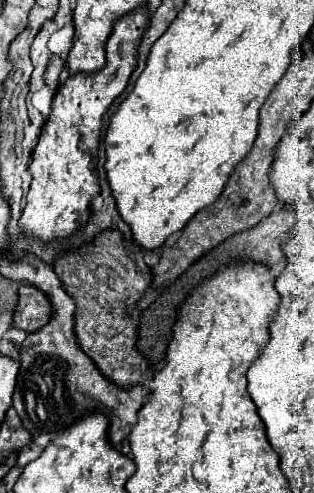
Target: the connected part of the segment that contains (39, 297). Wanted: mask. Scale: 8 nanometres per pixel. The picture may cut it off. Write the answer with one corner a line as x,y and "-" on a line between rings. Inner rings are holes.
22,284
18,288
18,306
14,310
12,326
26,332
36,332
50,320
50,316
52,310
46,294
30,284

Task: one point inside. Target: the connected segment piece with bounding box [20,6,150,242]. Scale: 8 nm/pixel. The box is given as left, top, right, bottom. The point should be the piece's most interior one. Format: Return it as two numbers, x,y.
63,166

